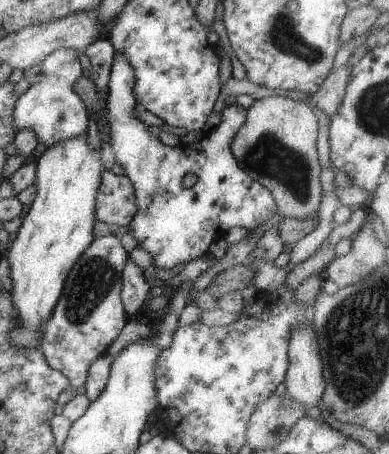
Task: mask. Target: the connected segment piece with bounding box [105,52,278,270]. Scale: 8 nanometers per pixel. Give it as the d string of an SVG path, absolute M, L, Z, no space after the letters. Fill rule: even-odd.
M115 52L107 85L105 111L109 132L106 140L109 141L111 151L114 152L115 162L122 165L124 175L133 184L136 213L126 224L129 228L128 234L137 240L138 248L145 250L151 256L153 267L171 270L171 268L179 266L181 262L203 256L208 252L209 243L221 239L229 228L241 226L251 232L278 212L271 192L247 176L231 154L229 144L231 144L235 132L243 126L247 109L236 104L224 106L216 127L206 128L199 140L194 143L179 144L170 148L157 139L151 128L135 118L135 109L139 109L139 106L133 96L133 90L131 90L133 84L135 84L135 78L133 78L131 64L121 54ZM185 174L195 176L195 183L189 188L183 188L181 185L181 178Z

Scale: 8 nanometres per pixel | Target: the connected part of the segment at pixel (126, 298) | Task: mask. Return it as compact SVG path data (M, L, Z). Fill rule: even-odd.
M127 256L125 264L123 264L122 285L120 288L120 298L123 308L125 308L126 316L130 320L141 312L141 306L147 298L147 292L151 291L151 286L146 283L141 268L135 266Z

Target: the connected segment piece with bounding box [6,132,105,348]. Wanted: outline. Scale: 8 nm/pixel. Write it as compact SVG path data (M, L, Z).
M87 132L77 136L77 138L67 138L67 140L61 140L61 142L55 142L53 146L47 146L45 150L41 153L41 156L36 161L36 177L34 180L34 185L36 192L31 204L28 206L27 211L23 213L22 223L19 226L15 239L13 240L10 247L8 247L7 260L9 264L9 276L11 277L11 306L15 310L15 322L17 326L13 326L7 336L9 336L9 342L17 348L38 348L39 340L43 338L43 332L41 332L41 324L43 320L47 320L47 316L51 316L52 308L55 306L58 298L60 297L61 291L63 290L63 285L65 279L67 278L67 273L71 270L75 261L81 256L81 253L87 248L87 245L94 239L92 236L92 226L95 222L95 194L97 192L97 187L99 186L99 174L105 170L104 162L101 159L99 150L95 150L87 145Z

